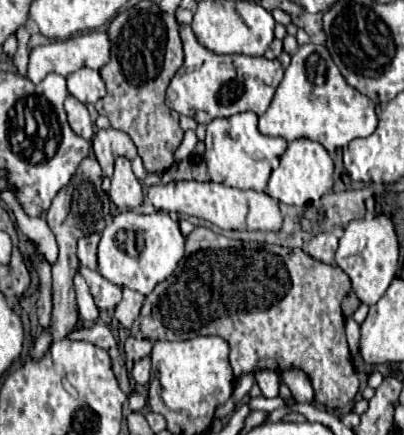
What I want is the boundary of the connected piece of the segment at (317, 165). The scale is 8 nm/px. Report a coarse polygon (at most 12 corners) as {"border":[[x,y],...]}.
{"border":[[317,141],[289,143],[265,193],[287,205],[321,199],[333,161]]}

